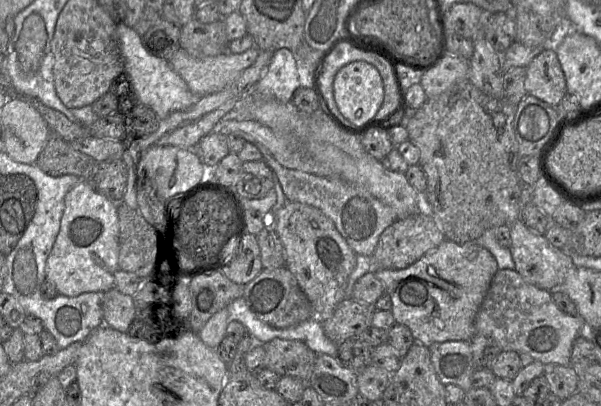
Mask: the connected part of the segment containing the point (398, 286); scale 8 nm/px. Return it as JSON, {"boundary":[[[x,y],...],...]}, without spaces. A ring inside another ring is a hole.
{"boundary":[[[445,239],[437,248],[401,270],[373,270],[392,301],[392,314],[397,324],[411,331],[415,342],[426,347],[446,341],[470,341],[475,335],[475,318],[491,280],[498,270],[495,257],[476,242],[457,244]]]}

